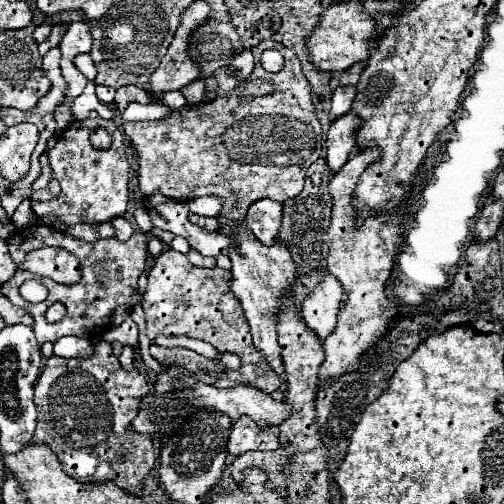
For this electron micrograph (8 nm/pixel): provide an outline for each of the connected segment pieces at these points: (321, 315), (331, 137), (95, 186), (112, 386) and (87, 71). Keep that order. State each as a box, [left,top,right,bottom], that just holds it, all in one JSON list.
[[302,274,342,340],[328,112,360,170],[32,117,130,226],[32,342,156,496],[74,54,96,80]]

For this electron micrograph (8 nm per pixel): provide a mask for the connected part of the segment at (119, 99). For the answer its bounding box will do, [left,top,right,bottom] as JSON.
[116,86,154,112]

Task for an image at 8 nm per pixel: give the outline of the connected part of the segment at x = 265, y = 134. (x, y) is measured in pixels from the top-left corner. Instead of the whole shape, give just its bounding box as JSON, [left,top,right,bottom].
[124,40,322,222]

